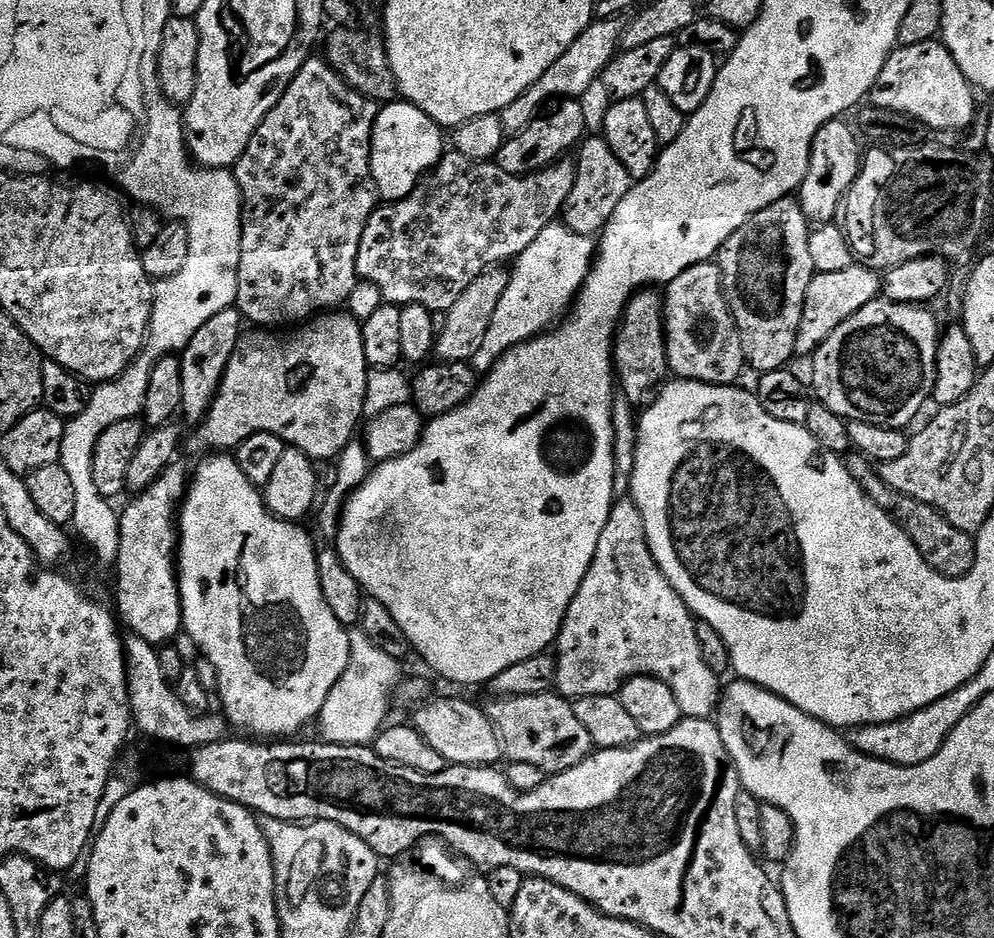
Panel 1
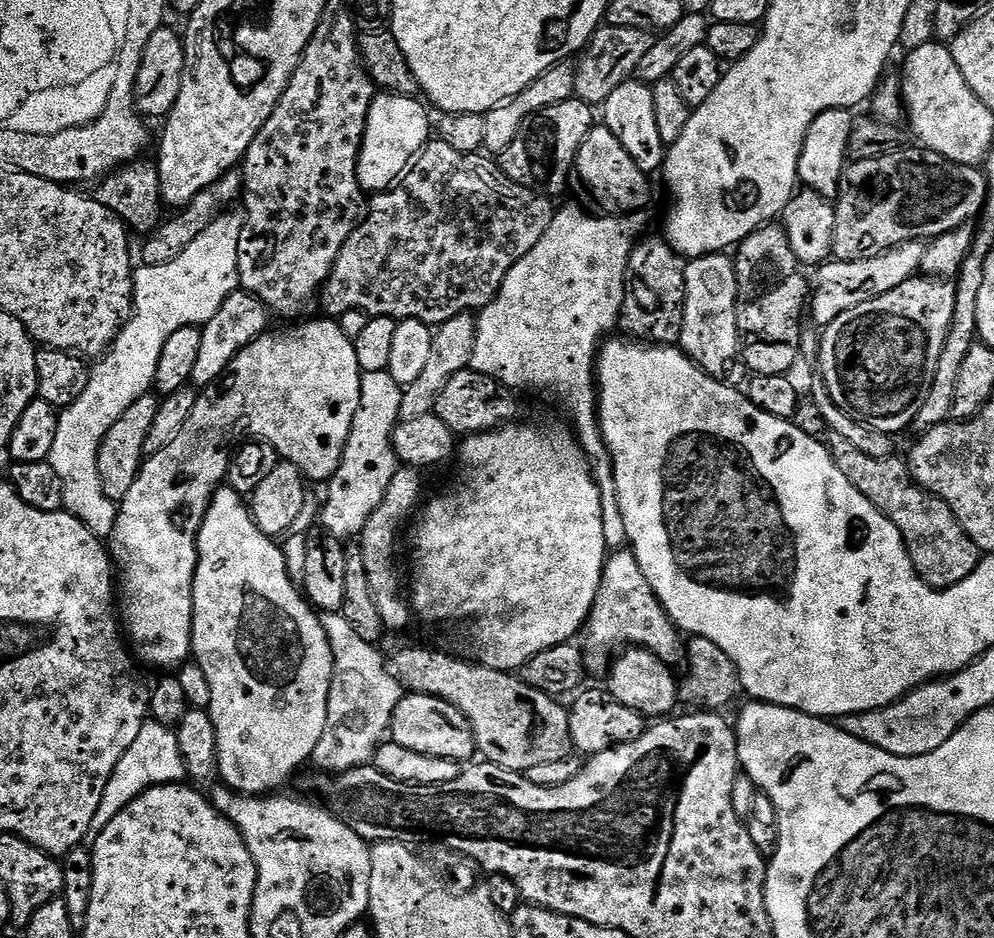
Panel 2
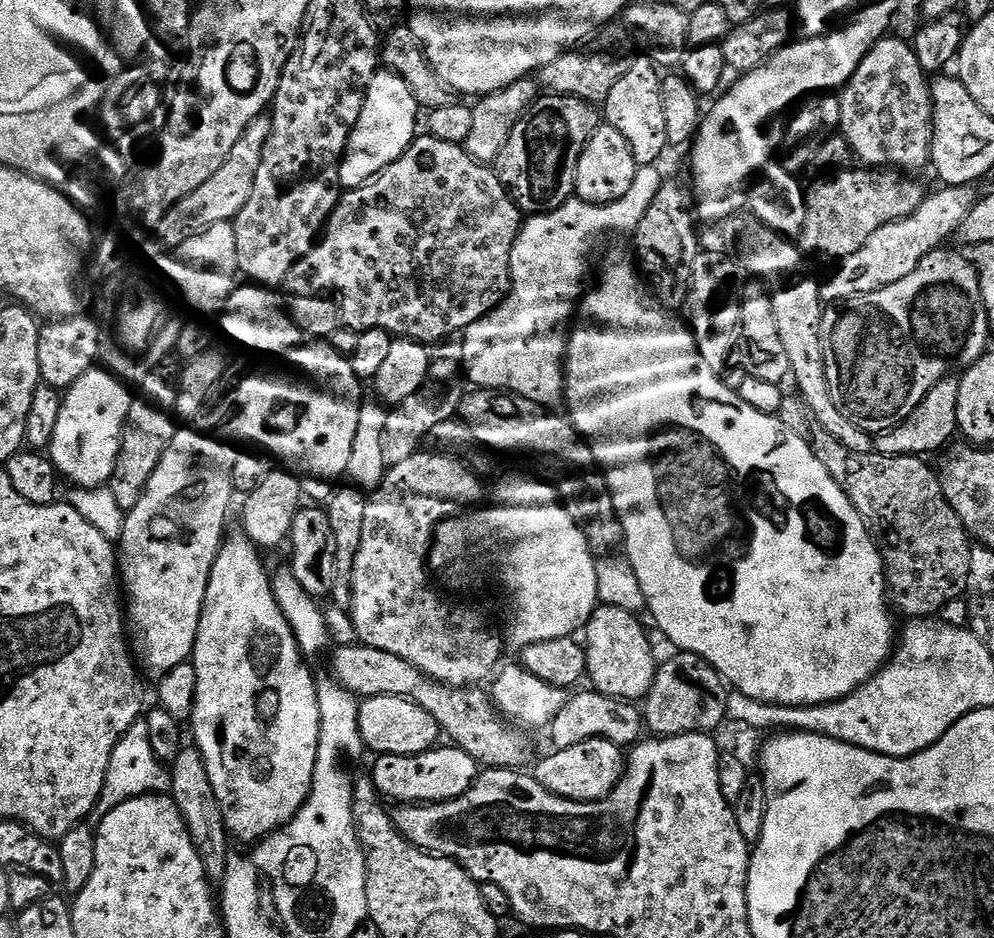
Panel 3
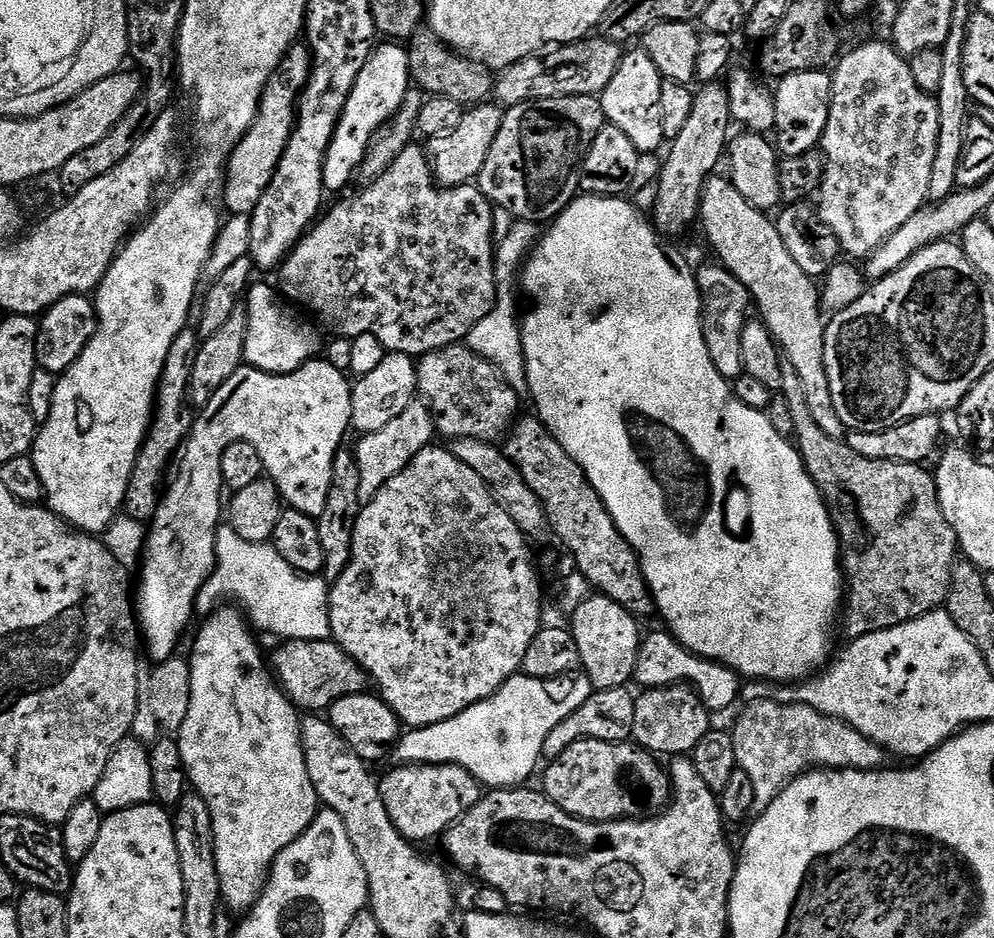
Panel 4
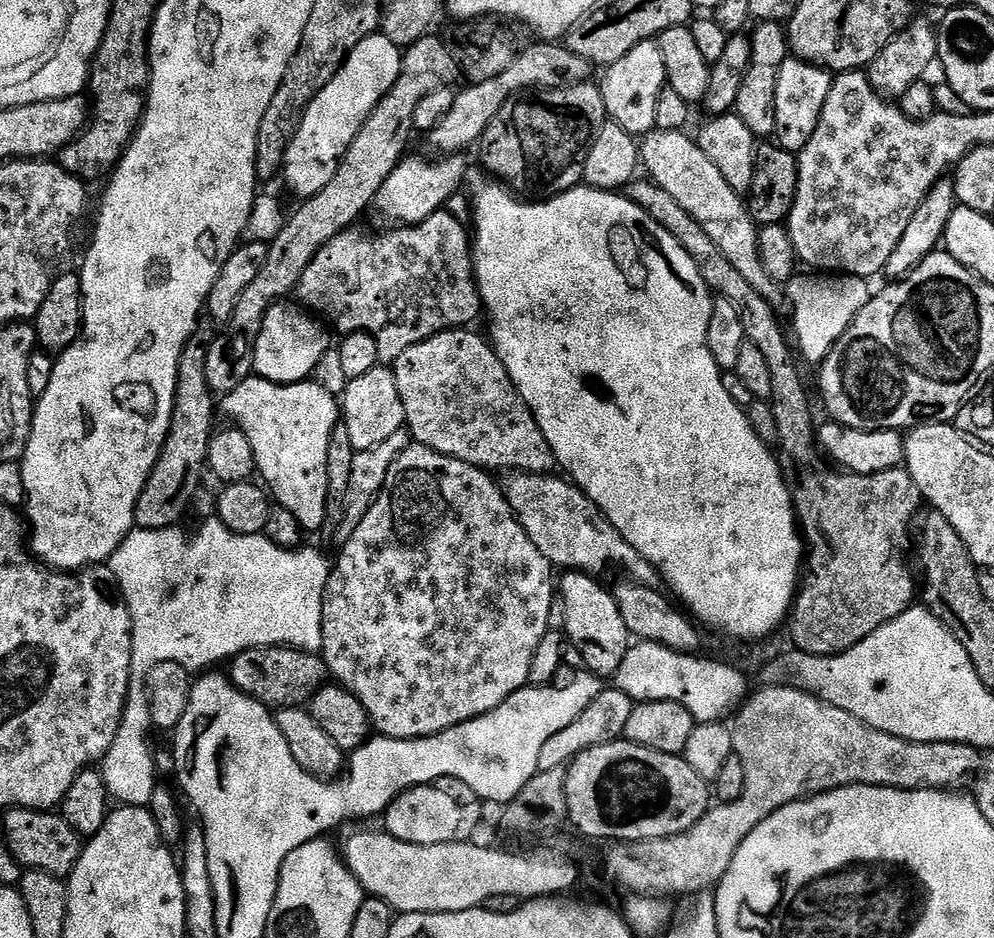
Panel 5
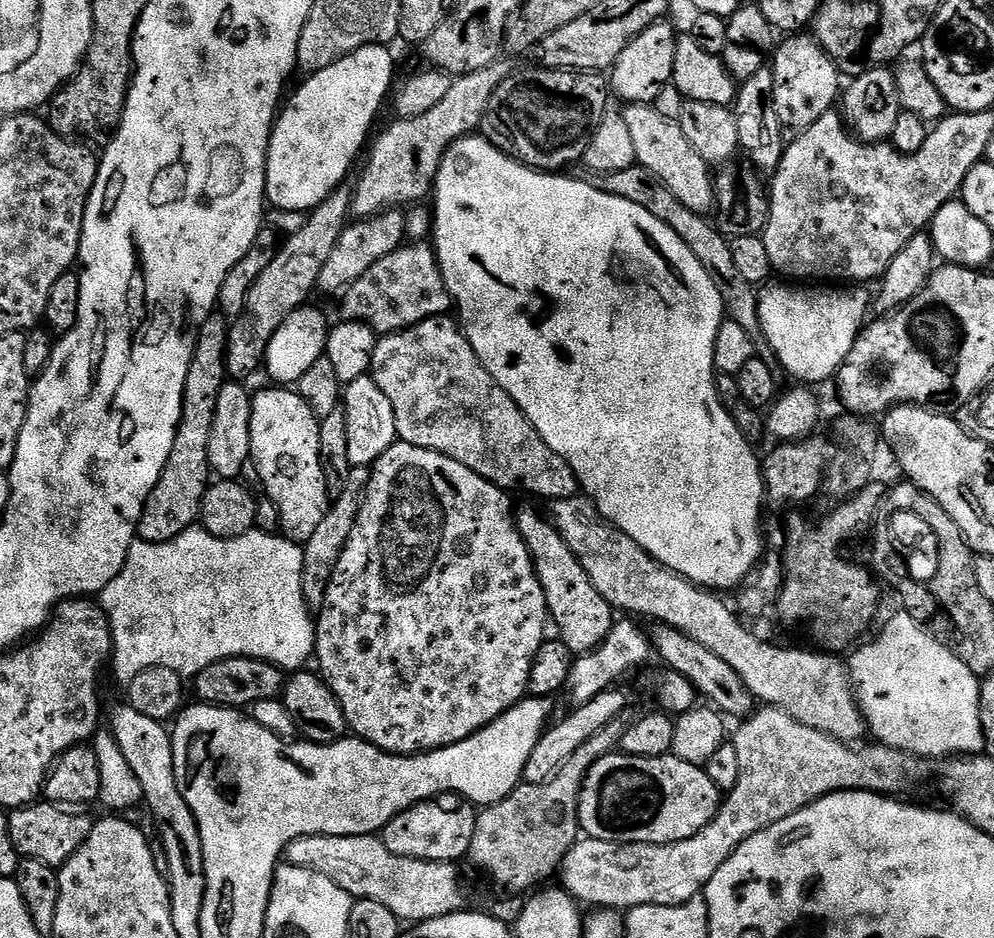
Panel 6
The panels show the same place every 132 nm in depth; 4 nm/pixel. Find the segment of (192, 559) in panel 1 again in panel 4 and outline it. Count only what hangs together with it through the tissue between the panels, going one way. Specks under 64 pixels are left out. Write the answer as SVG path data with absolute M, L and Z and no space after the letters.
M221 606L217 608L215 612L211 613L211 615L207 617L207 620L208 622L201 628L200 633L198 633L196 636L196 645L194 645L192 648L192 656L190 655L190 663L192 666L192 677L190 678L190 690L192 691L192 693L190 694L190 714L186 714L186 722L182 722L182 726L180 727L178 733L178 743L180 745L182 762L185 766L187 783L191 785L191 787L194 789L195 795L202 797L206 802L206 806L210 806L210 818L212 819L212 829L214 830L214 858L218 862L220 895L222 897L223 903L227 905L227 907L229 904L229 906L232 907L234 911L240 912L239 914L244 914L255 906L260 895L264 893L264 885L267 884L270 879L272 863L276 861L276 859L278 858L278 854L282 850L286 850L286 846L290 846L290 842L294 842L297 838L299 838L299 836L303 834L305 830L309 828L309 826L311 826L316 819L318 819L318 812L316 812L316 808L319 809L321 807L321 802L319 798L316 797L316 791L314 790L314 786L310 782L310 774L306 770L306 758L304 757L304 751L302 750L302 738L300 737L300 721L302 719L301 713L298 711L296 705L293 704L292 701L289 700L288 697L280 691L276 682L275 675L273 675L273 673L270 671L269 661L266 659L266 656L263 656L263 654L260 653L259 642L256 641L254 637L252 637L253 629L250 627L245 613L236 606Z

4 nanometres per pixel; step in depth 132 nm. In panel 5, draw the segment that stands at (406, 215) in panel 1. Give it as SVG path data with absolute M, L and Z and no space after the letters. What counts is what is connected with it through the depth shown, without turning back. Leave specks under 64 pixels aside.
M441 210L426 218L420 224L401 226L391 230L381 231L380 236L363 236L359 227L347 228L342 234L336 235L314 256L314 261L303 271L302 278L296 285L295 295L297 299L311 311L321 317L326 316L340 331L341 335L348 335L351 332L368 332L378 342L378 354L380 364L384 366L395 365L398 358L402 358L402 350L410 350L410 346L418 346L418 342L426 342L426 338L434 338L434 334L445 332L451 328L467 328L475 325L476 315L481 315L482 305L480 302L480 291L476 285L476 269L472 263L474 251L473 241L470 239L470 232L464 229L464 224L456 216L451 216L448 210Z

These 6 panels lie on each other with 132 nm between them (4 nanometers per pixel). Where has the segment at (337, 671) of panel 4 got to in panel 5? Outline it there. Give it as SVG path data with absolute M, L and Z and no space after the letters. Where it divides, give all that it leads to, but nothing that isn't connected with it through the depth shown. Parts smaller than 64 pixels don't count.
M277 646L274 648L251 648L245 652L233 656L230 661L230 679L233 686L239 692L262 702L270 710L279 710L281 708L298 708L307 705L312 697L325 687L330 673L328 667L324 665L323 659L314 652L301 652L298 648L285 648Z

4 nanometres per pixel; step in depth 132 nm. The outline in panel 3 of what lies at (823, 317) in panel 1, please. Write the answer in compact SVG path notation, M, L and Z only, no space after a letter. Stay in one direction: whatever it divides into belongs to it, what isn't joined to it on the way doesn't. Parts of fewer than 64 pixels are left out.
M944 186L939 190L941 192L936 192L933 196L932 193L925 195L922 206L918 206L914 214L910 214L905 220L895 220L882 226L882 230L870 234L870 242L866 242L862 250L839 261L837 268L840 269L829 278L828 284L826 280L823 285L823 299L828 302L843 302L890 286L906 278L906 274L910 274L910 270L914 270L918 262L926 258L926 254L947 245L944 243L959 233L966 214L970 214L970 210L976 204L978 192L975 192L977 189L972 186L962 188Z

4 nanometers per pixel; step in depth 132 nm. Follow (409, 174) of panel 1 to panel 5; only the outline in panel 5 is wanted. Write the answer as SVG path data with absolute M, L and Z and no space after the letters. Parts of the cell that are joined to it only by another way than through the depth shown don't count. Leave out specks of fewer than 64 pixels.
M383 34L367 36L354 46L354 50L344 60L339 70L330 78L330 82L310 102L304 111L302 122L286 150L282 180L285 180L300 198L318 194L330 178L334 178L334 170L342 162L350 142L362 130L362 122L378 106L378 102L394 86L400 73L402 49L394 46L390 38Z

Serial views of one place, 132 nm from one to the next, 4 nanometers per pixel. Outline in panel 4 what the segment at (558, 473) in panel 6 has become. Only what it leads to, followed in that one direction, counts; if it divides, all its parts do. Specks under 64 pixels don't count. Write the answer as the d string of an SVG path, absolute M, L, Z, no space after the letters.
M463 343L443 348L441 352L427 352L419 357L416 387L419 395L431 407L437 433L441 437L448 436L449 441L462 438L503 441L521 415L521 393L515 392L493 364L474 354L474 350Z

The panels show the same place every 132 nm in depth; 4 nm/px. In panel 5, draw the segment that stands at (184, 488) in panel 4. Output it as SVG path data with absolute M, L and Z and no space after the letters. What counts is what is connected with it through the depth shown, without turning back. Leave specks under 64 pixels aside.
M253 378L242 382L242 386L238 386L238 390L227 393L219 401L219 411L224 412L229 416L231 423L235 427L242 429L246 434L246 438L250 438L250 446L254 450L254 458L256 459L256 472L259 479L266 485L267 491L270 493L271 499L275 501L277 505L285 508L297 519L301 528L305 533L321 531L324 528L324 519L328 517L328 475L326 474L326 450L330 450L330 434L334 430L334 426L341 419L342 412L338 407L337 397L331 396L321 384L315 382L301 382L298 384L275 384L269 380L262 380L259 378Z

